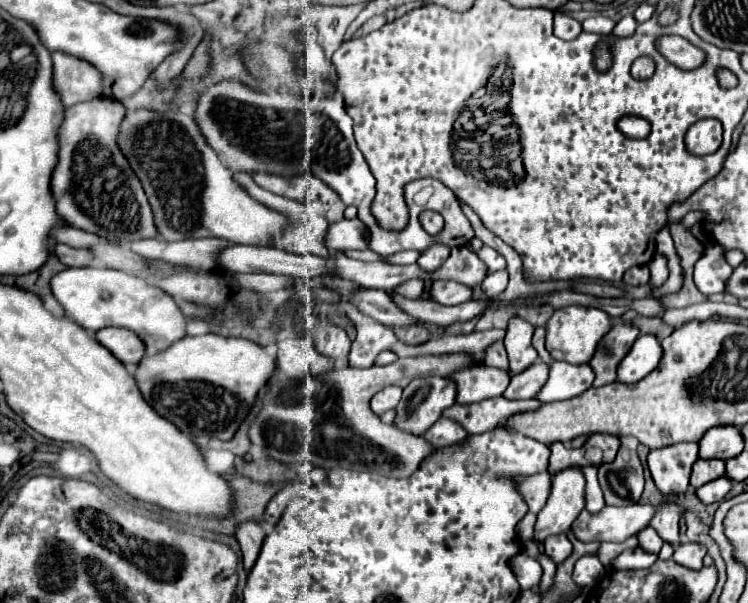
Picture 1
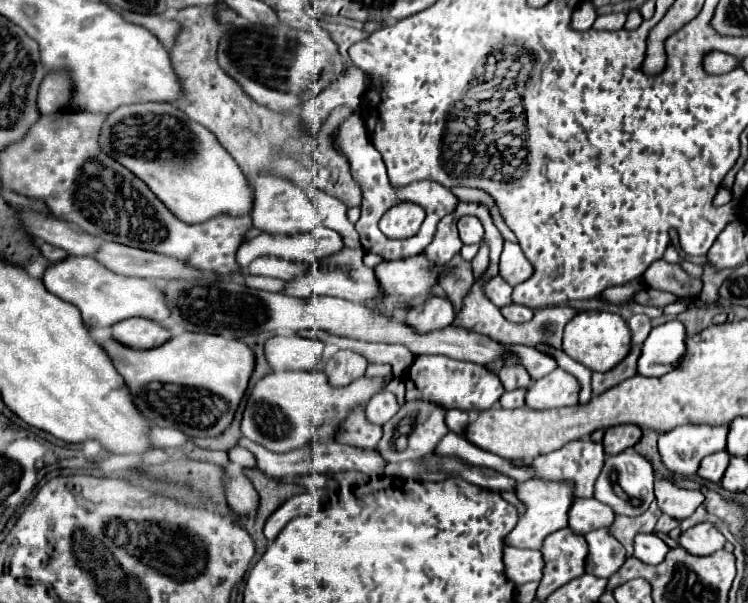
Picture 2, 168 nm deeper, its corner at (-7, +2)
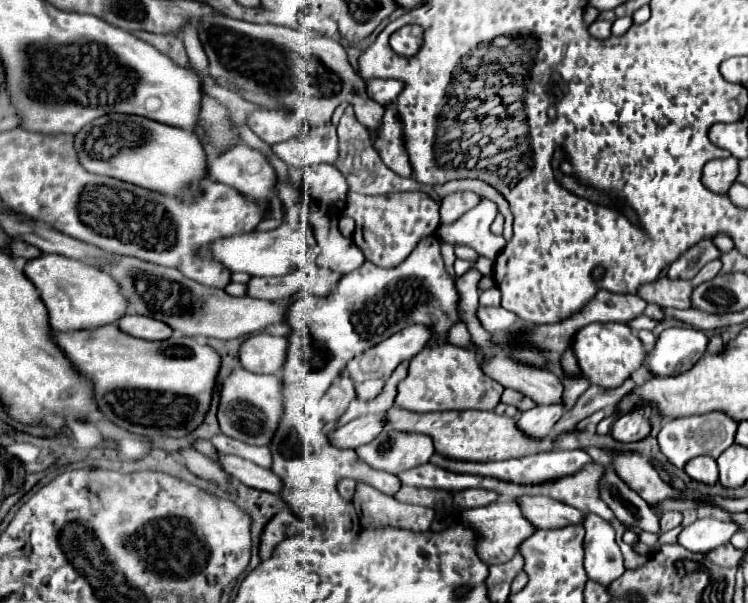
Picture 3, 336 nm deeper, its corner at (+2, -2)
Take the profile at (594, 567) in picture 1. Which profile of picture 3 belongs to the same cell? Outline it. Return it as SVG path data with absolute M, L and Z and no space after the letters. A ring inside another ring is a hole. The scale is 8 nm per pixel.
M595 513L583 517L585 535L585 571L589 579L609 585L623 575L623 557L615 543L615 529Z

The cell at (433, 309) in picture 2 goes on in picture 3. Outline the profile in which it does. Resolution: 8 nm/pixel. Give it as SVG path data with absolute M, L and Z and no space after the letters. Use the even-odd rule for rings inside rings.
M409 325L387 341L353 357L345 371L355 385L367 379L389 379L399 363L415 357L415 353L423 349L423 341L429 341L429 329L423 325Z

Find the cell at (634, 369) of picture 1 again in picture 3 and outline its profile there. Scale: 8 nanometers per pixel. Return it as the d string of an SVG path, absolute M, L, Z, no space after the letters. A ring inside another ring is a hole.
M693 327L665 329L651 353L649 369L659 377L689 371L707 351L707 335Z

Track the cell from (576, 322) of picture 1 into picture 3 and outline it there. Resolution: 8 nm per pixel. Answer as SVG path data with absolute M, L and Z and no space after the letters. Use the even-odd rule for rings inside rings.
M587 325L575 333L573 345L583 375L591 385L599 385L603 389L619 387L625 379L631 377L633 371L643 367L647 359L643 343L627 325Z

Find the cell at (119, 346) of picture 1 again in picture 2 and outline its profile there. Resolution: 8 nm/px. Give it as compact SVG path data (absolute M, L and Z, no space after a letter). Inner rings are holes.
M126 319L112 325L112 339L130 349L154 349L170 339L170 331L146 319Z

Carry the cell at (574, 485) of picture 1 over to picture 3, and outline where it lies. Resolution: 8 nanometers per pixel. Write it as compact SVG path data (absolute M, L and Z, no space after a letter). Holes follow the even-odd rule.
M495 501L491 505L485 507L477 507L477 509L465 509L461 513L461 521L465 527L475 529L477 535L477 557L487 561L487 565L499 565L499 563L507 563L519 549L519 543L529 537L535 527L529 525L527 519L523 519L523 515L519 513L519 505L515 501Z

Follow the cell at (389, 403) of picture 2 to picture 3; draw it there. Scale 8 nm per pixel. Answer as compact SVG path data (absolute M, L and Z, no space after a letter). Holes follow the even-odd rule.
M363 415L347 425L341 425L333 429L327 439L329 445L337 449L357 449L369 441L373 441L383 431L383 421L379 421L379 415Z

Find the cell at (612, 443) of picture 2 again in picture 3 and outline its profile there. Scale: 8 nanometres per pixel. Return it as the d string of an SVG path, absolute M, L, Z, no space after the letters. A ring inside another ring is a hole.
M639 405L635 407L633 411L621 415L615 425L613 425L613 437L617 441L623 441L623 443L631 443L631 441L641 441L649 435L651 431L651 423L649 419L645 417L645 407Z

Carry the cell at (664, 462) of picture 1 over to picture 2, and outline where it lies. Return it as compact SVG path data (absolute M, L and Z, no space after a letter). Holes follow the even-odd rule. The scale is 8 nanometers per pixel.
M682 425L658 439L658 453L664 467L680 477L696 475L706 455L724 449L728 425Z

